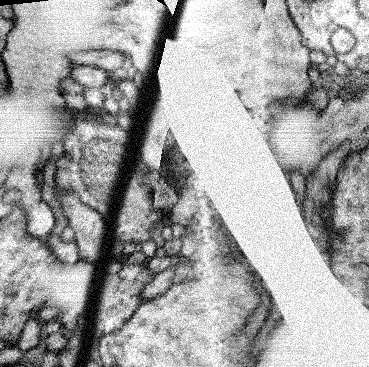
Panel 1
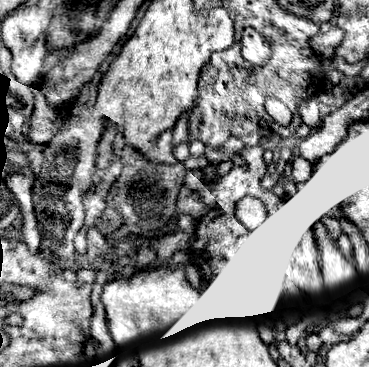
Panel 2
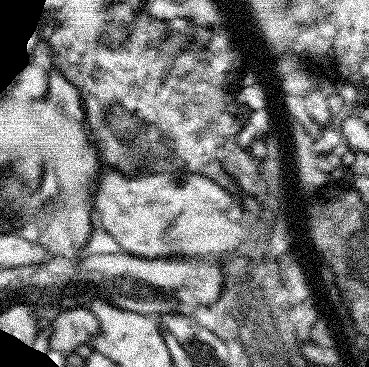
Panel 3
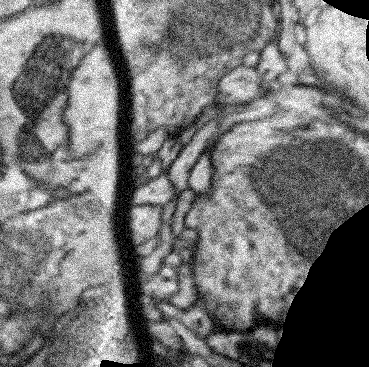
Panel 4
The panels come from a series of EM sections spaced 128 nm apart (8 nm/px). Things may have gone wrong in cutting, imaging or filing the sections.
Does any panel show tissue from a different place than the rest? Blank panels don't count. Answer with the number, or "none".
none

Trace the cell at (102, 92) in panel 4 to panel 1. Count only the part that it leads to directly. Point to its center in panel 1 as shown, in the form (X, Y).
(167, 354)

